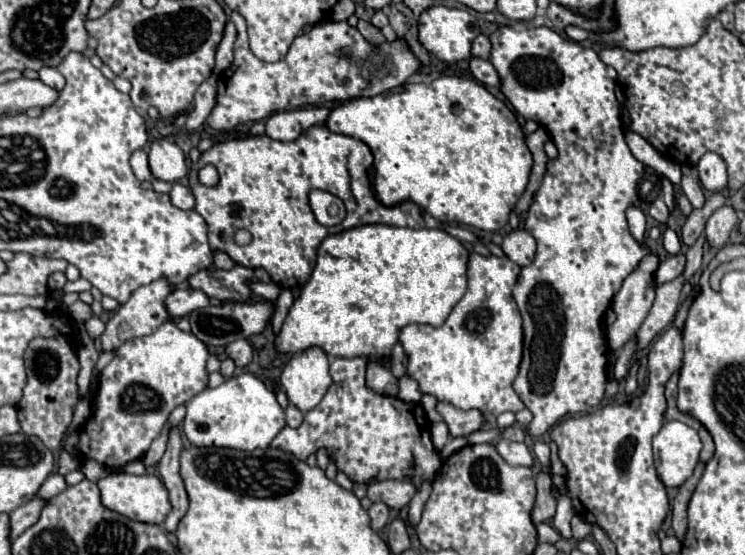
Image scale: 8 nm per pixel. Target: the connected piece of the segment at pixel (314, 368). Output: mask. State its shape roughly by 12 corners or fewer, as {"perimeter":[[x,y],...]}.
{"perimeter":[[326,353],[294,355],[280,381],[302,413],[314,409],[332,383]]}

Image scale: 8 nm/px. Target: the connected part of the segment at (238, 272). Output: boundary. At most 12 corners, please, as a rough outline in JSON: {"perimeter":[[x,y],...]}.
{"perimeter":[[204,269],[192,289],[220,301],[248,301],[252,269]]}

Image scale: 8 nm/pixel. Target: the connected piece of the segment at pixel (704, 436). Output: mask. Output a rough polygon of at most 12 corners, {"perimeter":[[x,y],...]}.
{"perimeter":[[704,427],[700,439],[704,443],[700,461],[708,463],[714,455],[714,441]]}

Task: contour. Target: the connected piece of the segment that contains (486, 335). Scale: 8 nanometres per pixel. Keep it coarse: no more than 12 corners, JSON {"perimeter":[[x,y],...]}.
{"perimeter":[[470,253],[468,291],[444,325],[400,343],[422,393],[500,415],[522,317],[520,267]]}

